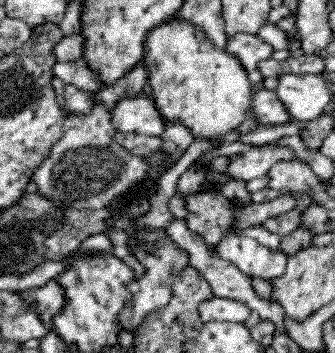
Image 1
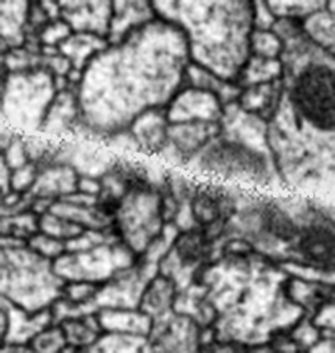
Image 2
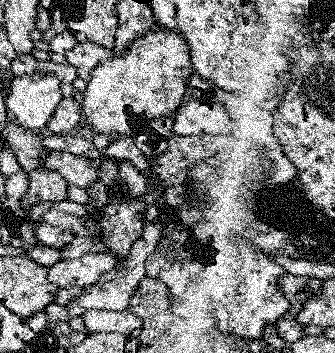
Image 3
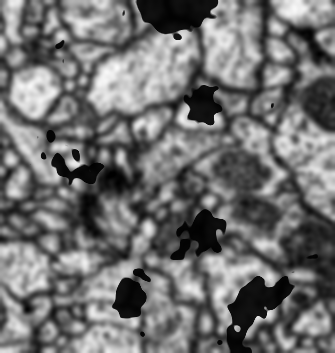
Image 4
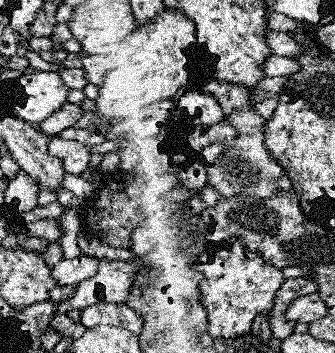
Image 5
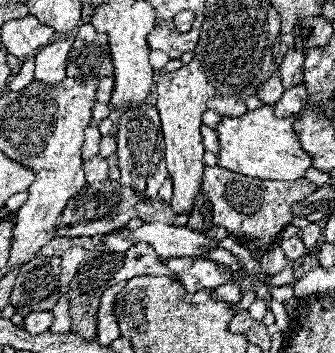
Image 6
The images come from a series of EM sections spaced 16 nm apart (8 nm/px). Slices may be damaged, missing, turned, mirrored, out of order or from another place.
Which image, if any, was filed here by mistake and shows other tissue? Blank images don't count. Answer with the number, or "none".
6

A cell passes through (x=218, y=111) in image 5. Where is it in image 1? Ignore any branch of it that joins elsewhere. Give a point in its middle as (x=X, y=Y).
(x=141, y=116)

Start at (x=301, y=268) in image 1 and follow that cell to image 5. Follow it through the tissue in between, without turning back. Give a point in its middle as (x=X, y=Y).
(x=23, y=278)

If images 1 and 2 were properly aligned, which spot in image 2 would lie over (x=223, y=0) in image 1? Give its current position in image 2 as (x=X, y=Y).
(x=110, y=1)

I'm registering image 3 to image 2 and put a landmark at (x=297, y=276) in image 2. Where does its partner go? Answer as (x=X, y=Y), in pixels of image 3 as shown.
(x=287, y=269)

